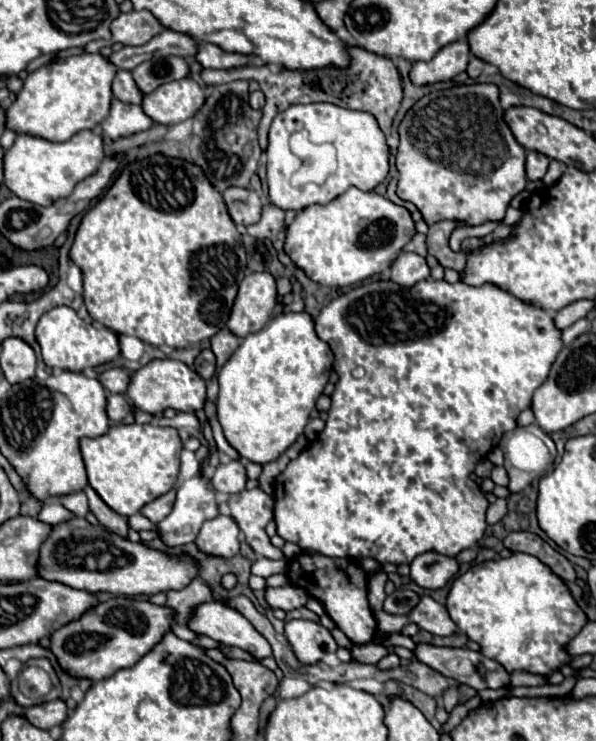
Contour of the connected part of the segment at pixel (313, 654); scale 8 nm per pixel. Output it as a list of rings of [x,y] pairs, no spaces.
[[[292,619],[284,623],[284,635],[296,655],[304,665],[318,663],[326,653],[336,651],[336,641],[330,631],[320,623],[306,619]]]

